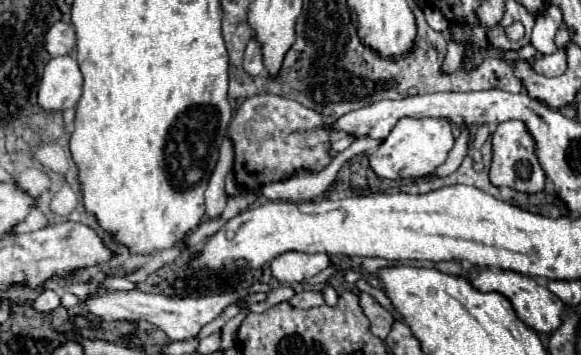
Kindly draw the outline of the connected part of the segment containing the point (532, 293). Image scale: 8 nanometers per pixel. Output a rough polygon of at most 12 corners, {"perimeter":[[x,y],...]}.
{"perimeter":[[482,269],[468,277],[482,293],[496,291],[528,327],[552,333],[562,303],[536,279]]}

